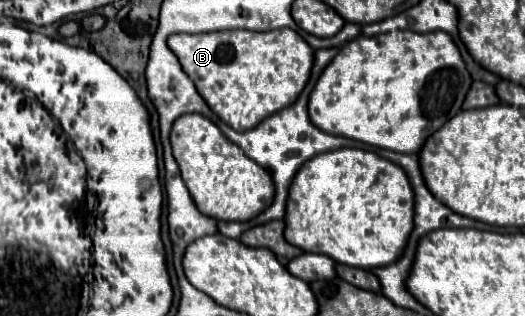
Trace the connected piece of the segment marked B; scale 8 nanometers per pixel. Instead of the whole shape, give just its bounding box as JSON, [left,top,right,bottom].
[168,30,314,130]

